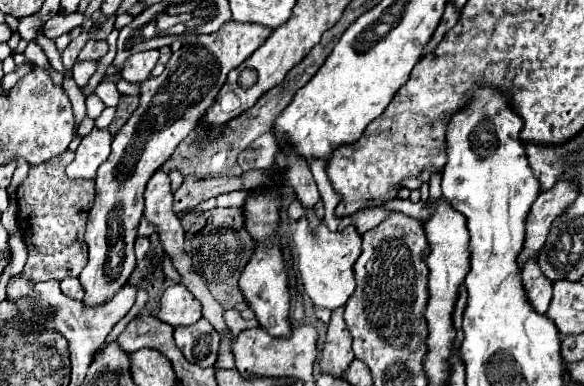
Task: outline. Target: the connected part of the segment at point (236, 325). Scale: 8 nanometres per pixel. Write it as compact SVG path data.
M236 309L226 310L223 314L223 317L226 325L233 334L233 338L230 342L230 349L232 349L233 344L241 331L259 326L259 323L256 319L244 320L241 317L240 312Z

